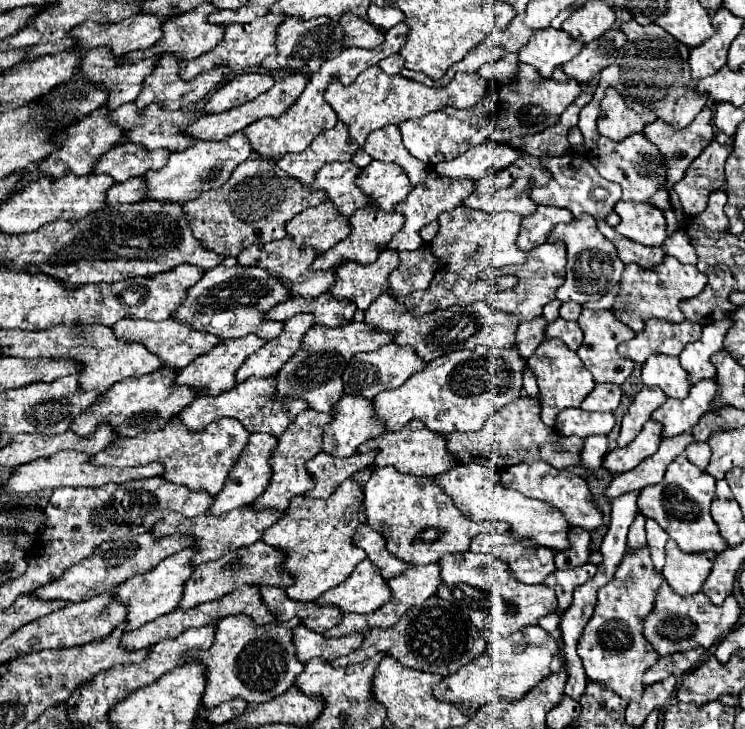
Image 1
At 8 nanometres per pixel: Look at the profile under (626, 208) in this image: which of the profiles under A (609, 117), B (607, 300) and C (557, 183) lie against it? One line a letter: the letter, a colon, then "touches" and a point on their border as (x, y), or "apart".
A: apart
B: apart
C: touches (616, 213)

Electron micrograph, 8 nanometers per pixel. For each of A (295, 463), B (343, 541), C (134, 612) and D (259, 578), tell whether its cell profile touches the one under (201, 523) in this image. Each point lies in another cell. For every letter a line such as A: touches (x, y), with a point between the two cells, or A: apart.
A: touches (267, 508)
B: touches (273, 524)
C: touches (193, 556)
D: touches (228, 552)

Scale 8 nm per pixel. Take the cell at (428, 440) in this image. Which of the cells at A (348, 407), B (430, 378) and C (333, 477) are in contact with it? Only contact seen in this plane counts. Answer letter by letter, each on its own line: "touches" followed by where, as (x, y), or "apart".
A: touches (368, 439)
B: touches (421, 423)
C: touches (368, 451)

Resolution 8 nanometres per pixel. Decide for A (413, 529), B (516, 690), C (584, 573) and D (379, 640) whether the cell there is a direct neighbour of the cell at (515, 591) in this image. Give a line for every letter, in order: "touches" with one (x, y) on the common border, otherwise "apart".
A: touches (453, 552)
B: touches (523, 627)
C: touches (554, 592)
D: touches (458, 608)

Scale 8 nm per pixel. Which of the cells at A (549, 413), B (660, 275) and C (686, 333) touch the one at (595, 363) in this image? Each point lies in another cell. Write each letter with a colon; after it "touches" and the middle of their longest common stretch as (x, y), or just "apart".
A: touches (586, 367)
B: touches (622, 321)
C: touches (624, 355)

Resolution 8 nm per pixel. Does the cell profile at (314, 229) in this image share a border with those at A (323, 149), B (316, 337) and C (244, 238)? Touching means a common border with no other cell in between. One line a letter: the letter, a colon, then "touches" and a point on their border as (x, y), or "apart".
A: apart
B: apart
C: touches (300, 212)

